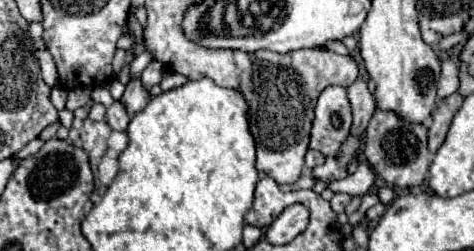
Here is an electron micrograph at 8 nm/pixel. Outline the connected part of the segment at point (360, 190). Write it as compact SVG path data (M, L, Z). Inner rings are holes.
M361 161L353 175L347 175L343 181L341 179L331 181L327 185L327 189L331 189L333 193L349 193L353 197L361 197L369 193L373 187L375 187L375 171L367 161Z

